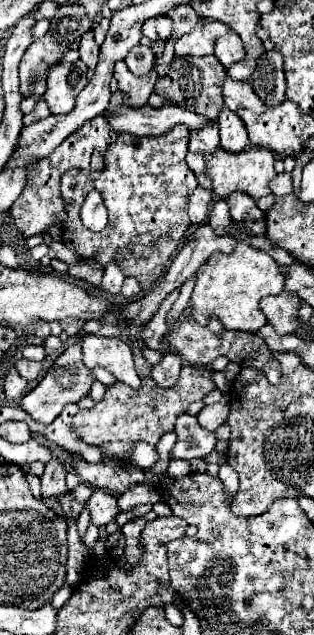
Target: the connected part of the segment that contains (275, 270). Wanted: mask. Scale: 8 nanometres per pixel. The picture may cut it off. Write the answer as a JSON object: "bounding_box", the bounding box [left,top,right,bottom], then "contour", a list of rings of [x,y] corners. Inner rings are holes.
{"bounding_box":[189,241,283,333],"contour":[[[239,241],[231,253],[213,253],[195,273],[195,289],[189,301],[191,317],[201,325],[209,317],[217,317],[225,329],[255,333],[267,323],[259,311],[259,301],[267,295],[281,293],[283,281],[281,269],[265,251],[257,251],[245,241]]]}

